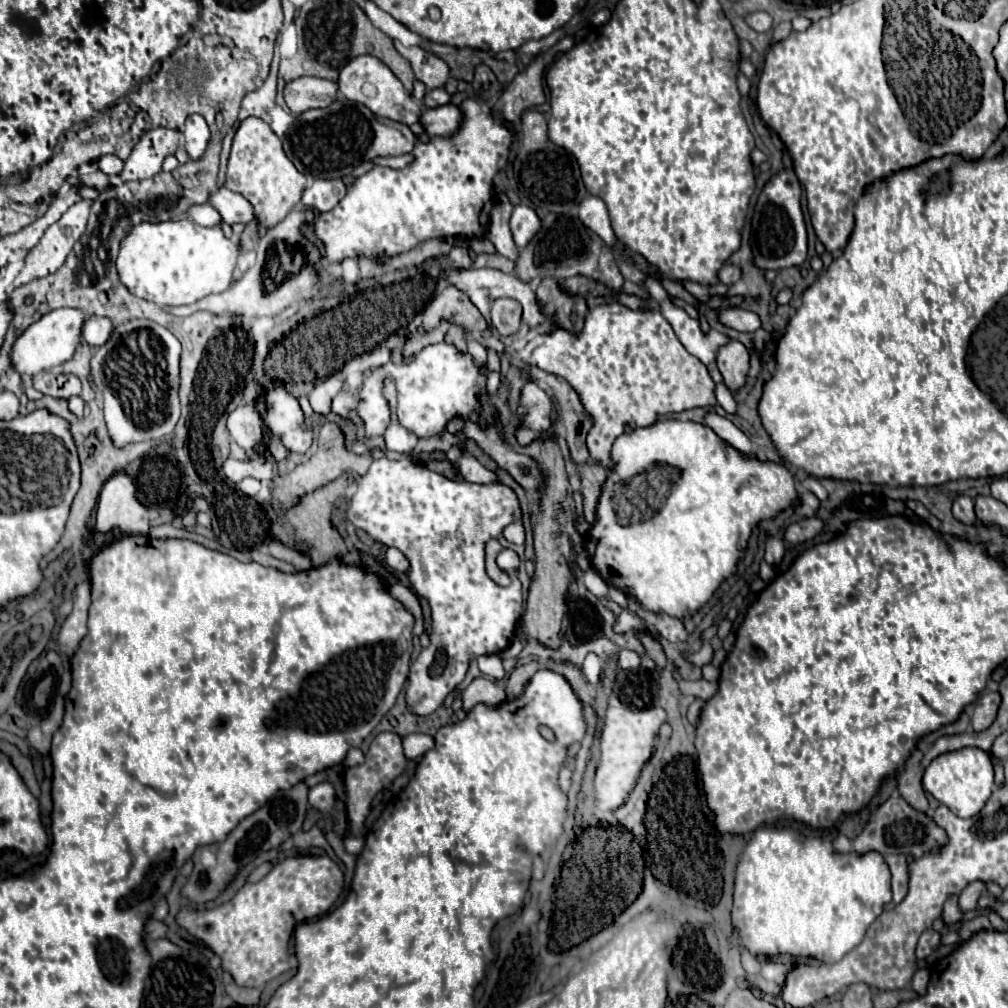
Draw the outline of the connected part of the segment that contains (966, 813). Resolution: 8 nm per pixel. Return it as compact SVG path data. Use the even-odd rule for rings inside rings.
M966 746L964 750L940 754L924 770L922 784L938 802L946 804L956 816L972 818L982 810L982 806L986 804L986 800L992 794L994 770L992 770L990 754L984 750L976 750L972 746Z

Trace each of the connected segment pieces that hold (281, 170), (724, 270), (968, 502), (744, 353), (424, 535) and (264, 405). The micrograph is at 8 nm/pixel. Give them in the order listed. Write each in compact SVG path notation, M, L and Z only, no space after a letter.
M252 116L240 122L234 134L226 170L226 186L232 192L240 192L254 206L256 218L268 230L284 220L286 214L300 202L302 190L306 188L306 176L292 166L282 150L280 138L272 132L272 128L264 120Z
M726 264L726 266L722 266L718 270L718 282L726 284L726 286L734 284L738 278L740 278L740 270L736 266L732 266L732 264Z
M958 496L952 504L952 514L956 520L964 522L964 524L974 524L976 522L976 514L974 514L974 500L968 496Z
M730 340L726 346L718 350L716 364L730 390L736 390L744 384L746 374L748 374L748 362L750 362L750 352L738 340Z
M378 458L364 476L356 478L356 490L348 504L346 516L356 528L368 532L374 542L396 546L408 558L408 582L412 584L412 590L430 604L430 646L412 662L406 686L408 708L418 714L430 714L438 710L444 698L464 680L472 658L504 652L514 638L514 630L522 618L522 584L498 586L486 574L486 542L502 536L502 530L508 524L522 520L520 502L514 490L502 482L472 484L440 476L410 458Z
M282 384L262 394L256 408L264 420L264 440L274 436L288 452L306 454L314 442L314 428L304 426L304 412L296 396L292 396Z

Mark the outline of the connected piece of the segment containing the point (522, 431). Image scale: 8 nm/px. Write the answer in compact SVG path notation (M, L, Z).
M520 424L520 426L518 426L518 430L516 430L516 440L518 440L518 444L528 446L528 444L530 444L530 442L534 442L536 438L538 438L538 434L536 434L534 430L526 428L524 424Z

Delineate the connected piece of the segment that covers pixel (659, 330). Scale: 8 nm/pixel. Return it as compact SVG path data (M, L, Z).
M620 302L594 306L586 316L584 328L578 334L572 334L570 330L558 324L550 324L544 332L538 332L534 338L530 338L530 342L526 342L522 348L514 350L512 360L532 364L546 372L552 372L564 378L566 382L570 382L578 390L586 412L594 420L594 426L588 434L590 458L608 466L612 466L610 448L620 434L632 432L634 428L640 426L654 424L658 416L666 412L682 412L696 406L716 404L716 396L714 396L716 384L710 378L708 368L680 344L670 322L656 308L632 310Z

